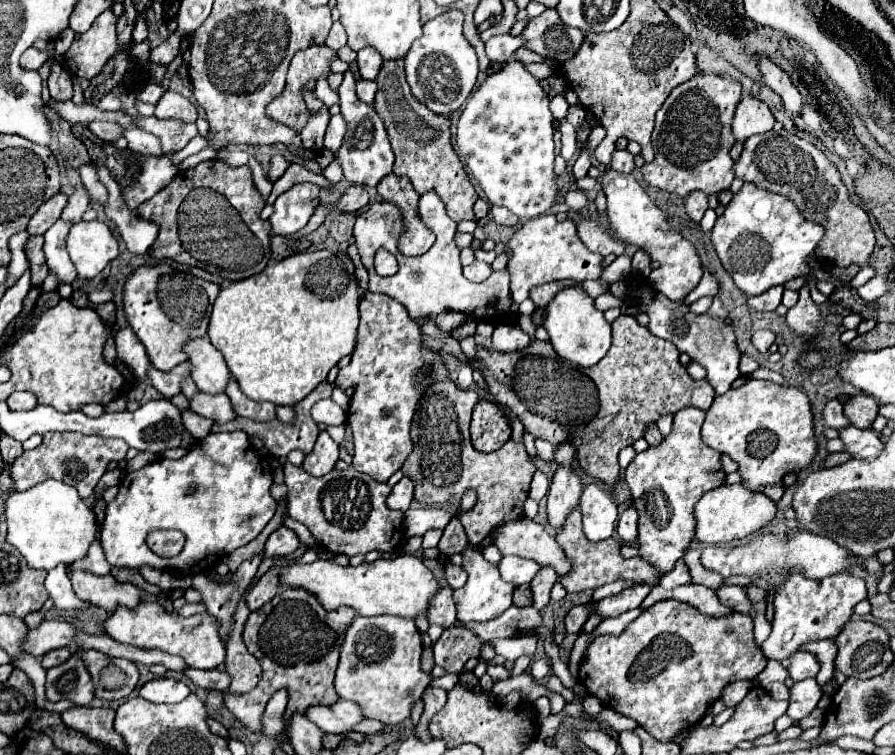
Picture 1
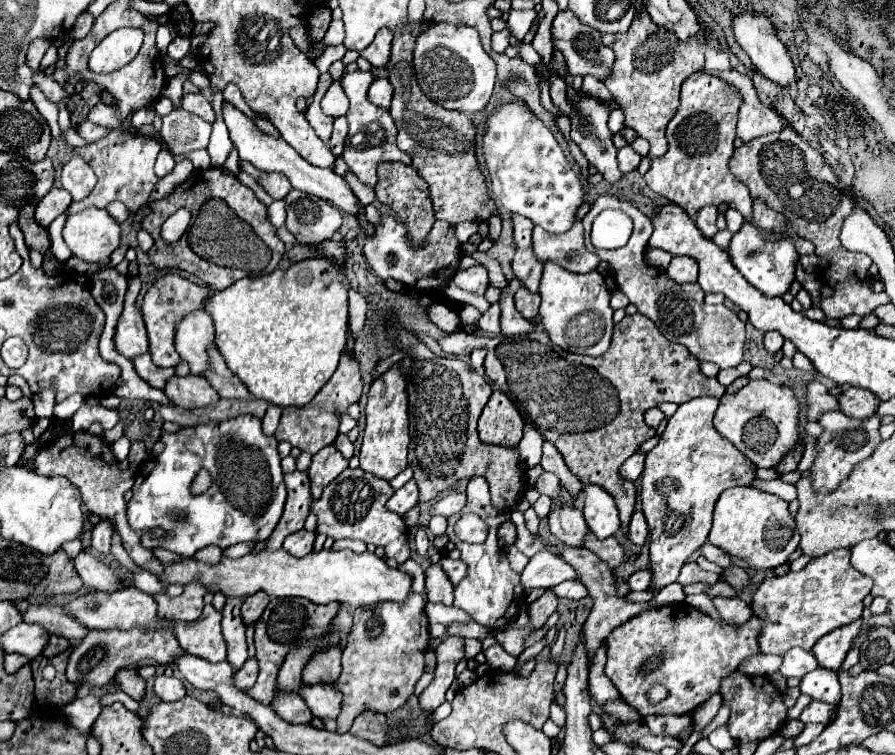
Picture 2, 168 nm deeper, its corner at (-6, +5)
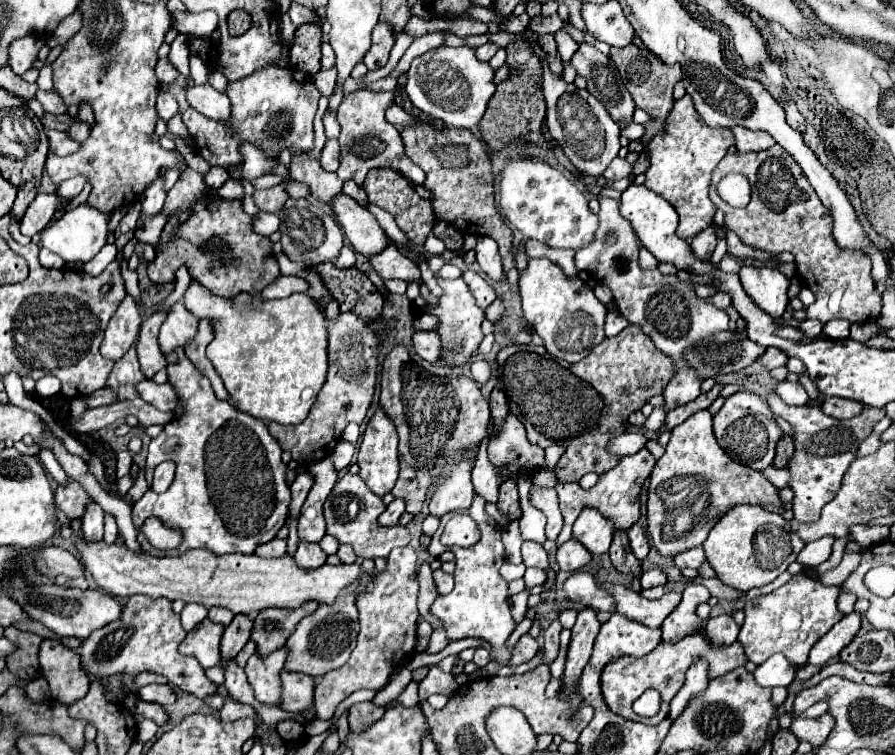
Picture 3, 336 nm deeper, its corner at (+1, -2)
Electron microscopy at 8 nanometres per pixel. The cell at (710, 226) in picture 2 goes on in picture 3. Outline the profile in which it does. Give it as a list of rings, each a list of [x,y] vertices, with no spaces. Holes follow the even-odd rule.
[[[713,227],[701,231],[701,235],[697,235],[697,237],[691,241],[691,247],[693,247],[695,257],[697,257],[697,259],[705,259],[705,261],[711,259],[715,245],[717,245],[717,239],[715,239]]]

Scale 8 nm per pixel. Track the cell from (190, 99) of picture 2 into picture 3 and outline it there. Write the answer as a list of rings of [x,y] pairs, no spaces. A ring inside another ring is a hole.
[[[263,67],[253,71],[249,77],[243,77],[239,81],[229,81],[225,89],[227,97],[231,99],[231,121],[213,121],[191,107],[181,115],[183,123],[187,125],[195,153],[199,153],[209,165],[229,167],[229,165],[241,165],[241,145],[255,143],[259,149],[265,151],[267,157],[275,157],[275,127],[277,133],[281,133],[283,147],[291,153],[309,151],[313,149],[313,117],[317,113],[317,101],[321,93],[311,83],[307,75],[303,75],[295,67]],[[275,91],[281,91],[275,97]]]

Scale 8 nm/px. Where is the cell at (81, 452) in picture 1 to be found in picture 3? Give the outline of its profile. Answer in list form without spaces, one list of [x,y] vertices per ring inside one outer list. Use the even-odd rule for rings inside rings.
[[[69,479],[69,485],[67,487],[61,487],[57,489],[57,495],[55,495],[55,503],[57,507],[69,517],[69,519],[79,519],[83,515],[83,509],[85,505],[91,501],[91,497],[83,491],[83,487],[75,481]]]

